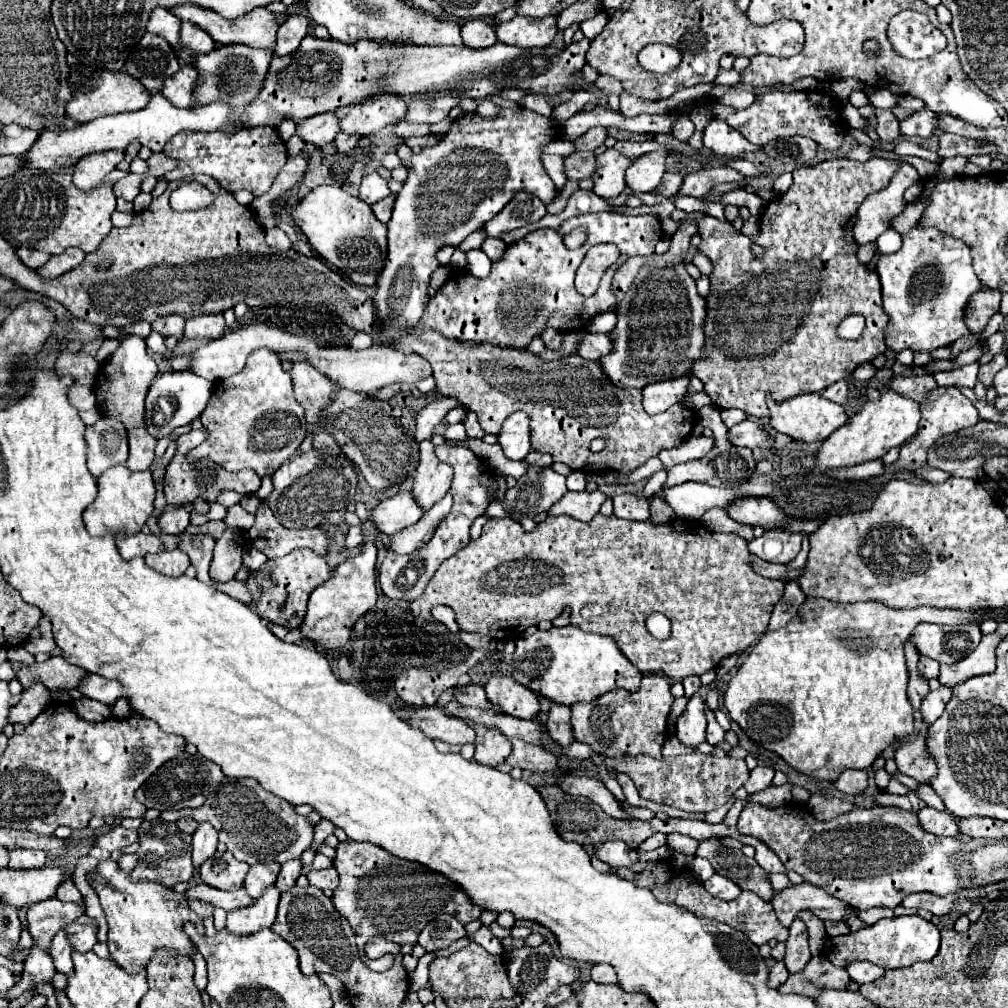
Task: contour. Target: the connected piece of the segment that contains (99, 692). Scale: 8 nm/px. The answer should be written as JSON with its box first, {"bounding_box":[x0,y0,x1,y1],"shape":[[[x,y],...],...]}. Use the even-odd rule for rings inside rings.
{"bounding_box":[78,673,124,705],"shape":[[[88,673],[88,679],[84,679],[84,687],[78,687],[78,691],[94,701],[114,705],[116,699],[124,697],[124,689],[118,681],[110,681],[106,677]]]}

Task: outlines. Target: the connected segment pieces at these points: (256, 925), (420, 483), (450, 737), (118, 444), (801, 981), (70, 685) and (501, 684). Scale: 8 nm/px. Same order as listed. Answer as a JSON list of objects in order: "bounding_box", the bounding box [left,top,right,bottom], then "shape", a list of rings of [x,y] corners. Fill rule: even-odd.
[{"bounding_box":[226,887,280,935],"shape":[[[268,887],[252,907],[230,911],[226,919],[228,933],[252,935],[254,931],[262,931],[270,927],[276,919],[278,899],[280,899],[280,891],[276,887]]]},{"bounding_box":[412,441,452,511],"shape":[[[430,441],[420,443],[420,463],[416,467],[412,495],[420,507],[426,511],[436,505],[450,489],[452,483],[452,467],[438,461],[434,455],[434,445]]]},{"bounding_box":[408,707,476,743],"shape":[[[440,707],[416,709],[408,723],[420,729],[428,739],[440,739],[446,743],[476,743],[476,733],[458,717],[448,717]]]},{"bounding_box":[86,415,128,479],"shape":[[[100,415],[98,423],[86,429],[86,465],[98,479],[106,469],[128,459],[128,437],[120,421]]]},{"bounding_box":[778,957,850,997],"shape":[[[812,957],[802,973],[794,973],[788,981],[778,989],[780,993],[798,993],[806,997],[820,995],[822,989],[846,989],[850,977],[846,969],[834,967],[830,961],[822,957]]]},{"bounding_box":[16,657,84,689],"shape":[[[50,657],[44,663],[22,665],[16,677],[24,689],[38,681],[48,689],[76,689],[84,675],[84,669],[66,663],[62,657]]]},{"bounding_box":[484,675,540,719],"shape":[[[494,675],[484,687],[488,699],[500,705],[500,711],[520,719],[534,719],[540,713],[538,697],[524,685],[506,675]]]}]

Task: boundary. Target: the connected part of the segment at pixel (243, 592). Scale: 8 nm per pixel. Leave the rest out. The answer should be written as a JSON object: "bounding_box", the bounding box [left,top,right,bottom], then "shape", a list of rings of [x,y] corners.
{"bounding_box":[214,579,254,607],"shape":[[[236,579],[234,581],[230,581],[230,583],[224,583],[224,585],[214,585],[216,589],[220,589],[220,591],[224,591],[226,595],[230,595],[230,597],[234,597],[234,599],[238,599],[238,601],[242,601],[244,605],[248,605],[248,607],[252,607],[254,605],[254,599],[252,599],[252,595],[250,595],[250,591],[248,591],[248,587],[246,585],[242,585],[242,583],[238,583]]]}

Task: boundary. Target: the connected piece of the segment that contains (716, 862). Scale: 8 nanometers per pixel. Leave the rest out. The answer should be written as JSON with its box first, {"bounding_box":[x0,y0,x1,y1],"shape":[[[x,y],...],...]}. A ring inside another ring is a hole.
{"bounding_box":[696,837,774,901],"shape":[[[714,837],[700,841],[696,855],[708,859],[718,875],[728,877],[740,889],[752,891],[752,893],[760,895],[764,901],[772,901],[774,889],[770,885],[768,873],[756,863],[756,859],[746,857],[738,849],[724,847],[720,843],[720,839],[714,839]]]}

